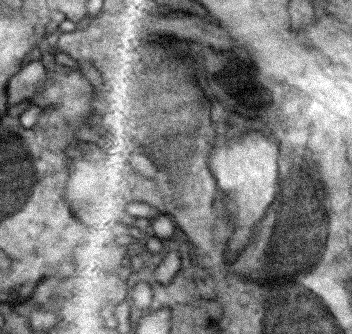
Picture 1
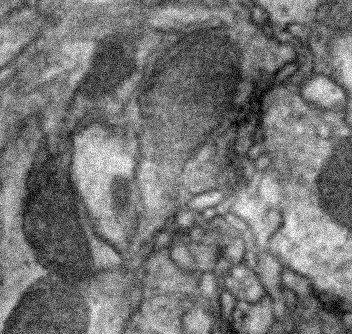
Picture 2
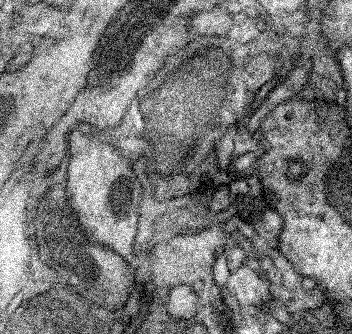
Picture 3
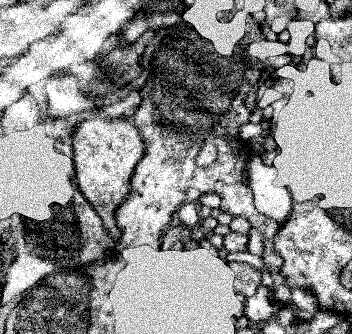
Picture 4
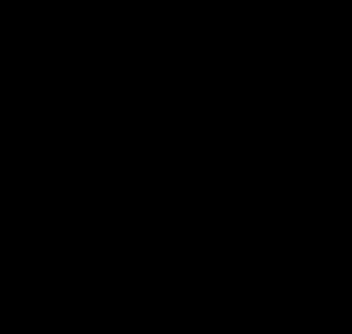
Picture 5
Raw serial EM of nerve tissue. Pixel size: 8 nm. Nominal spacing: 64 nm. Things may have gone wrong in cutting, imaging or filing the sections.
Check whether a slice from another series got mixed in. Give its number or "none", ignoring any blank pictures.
none

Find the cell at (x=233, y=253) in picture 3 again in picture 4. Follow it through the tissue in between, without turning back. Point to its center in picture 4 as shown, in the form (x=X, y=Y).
(x=234, y=242)

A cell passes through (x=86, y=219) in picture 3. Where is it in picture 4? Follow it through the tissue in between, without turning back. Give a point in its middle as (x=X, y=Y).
(x=106, y=150)

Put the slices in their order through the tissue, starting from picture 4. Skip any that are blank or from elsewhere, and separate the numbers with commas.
4, 1, 2, 3

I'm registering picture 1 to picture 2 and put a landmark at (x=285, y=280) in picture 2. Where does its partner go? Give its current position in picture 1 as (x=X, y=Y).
(x=70, y=270)

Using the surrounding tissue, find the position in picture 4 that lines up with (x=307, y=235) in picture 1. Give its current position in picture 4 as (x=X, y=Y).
(x=43, y=225)

